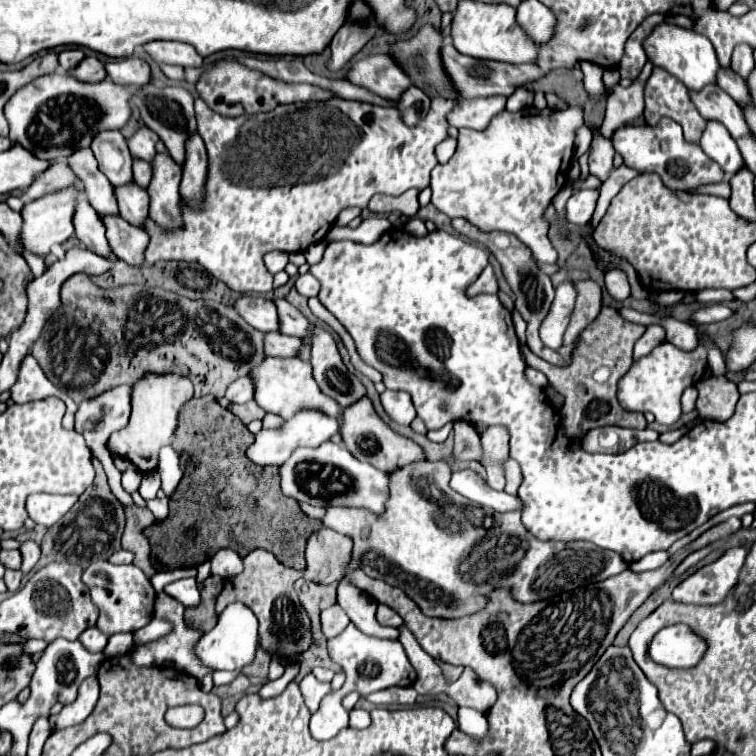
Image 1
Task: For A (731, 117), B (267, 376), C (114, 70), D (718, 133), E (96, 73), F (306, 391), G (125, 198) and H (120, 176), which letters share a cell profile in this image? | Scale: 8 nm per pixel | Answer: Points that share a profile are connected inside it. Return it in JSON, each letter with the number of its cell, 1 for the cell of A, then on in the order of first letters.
{"A":1,"B":2,"C":3,"D":4,"E":5,"F":2,"G":6,"H":7}

